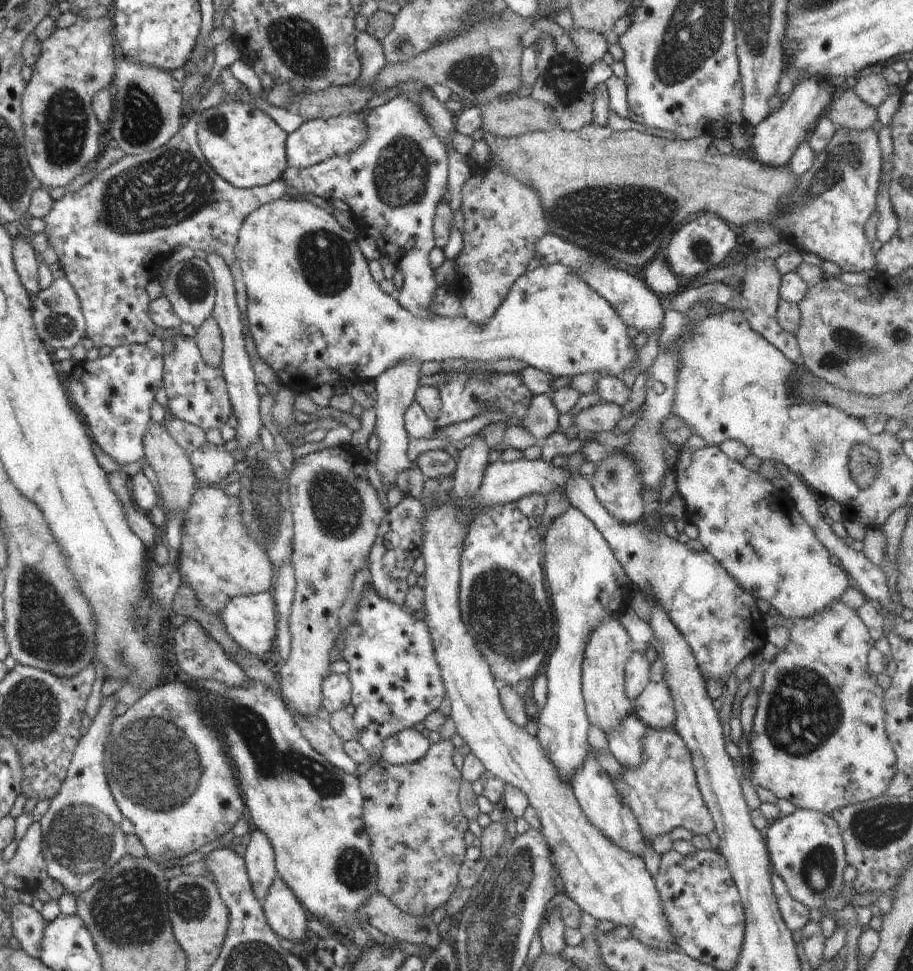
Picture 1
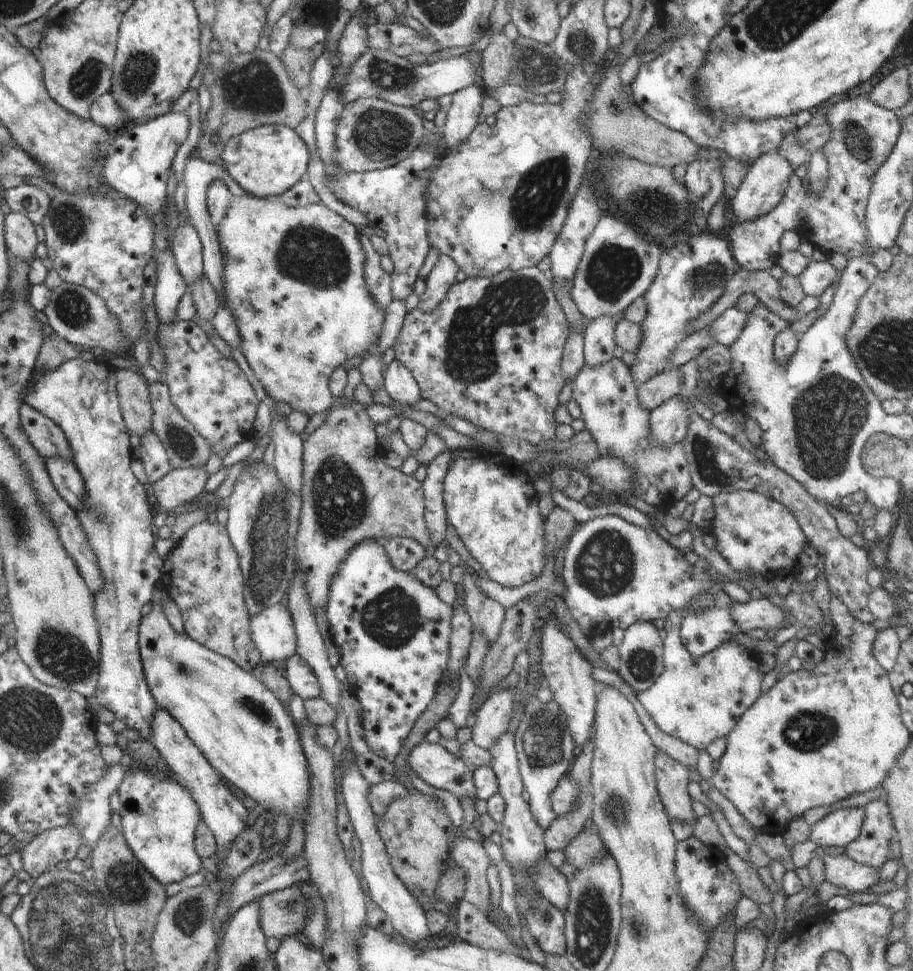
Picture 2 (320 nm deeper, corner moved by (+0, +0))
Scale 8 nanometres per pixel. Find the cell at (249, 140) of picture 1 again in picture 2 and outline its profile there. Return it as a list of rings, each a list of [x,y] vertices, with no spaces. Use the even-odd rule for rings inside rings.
[[[264,125],[232,137],[219,158],[228,174],[246,193],[276,199],[306,178],[310,153],[294,129],[284,125]]]

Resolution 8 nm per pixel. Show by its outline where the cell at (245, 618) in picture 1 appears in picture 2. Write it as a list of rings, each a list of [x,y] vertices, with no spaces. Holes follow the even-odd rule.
[[[267,604],[263,612],[249,619],[251,637],[260,651],[262,662],[286,660],[297,654],[297,638],[289,608],[282,604]]]

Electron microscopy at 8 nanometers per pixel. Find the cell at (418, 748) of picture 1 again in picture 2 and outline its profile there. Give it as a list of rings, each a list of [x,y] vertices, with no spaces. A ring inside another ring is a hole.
[[[421,740],[412,748],[406,763],[426,783],[434,788],[448,790],[461,799],[477,796],[473,771],[441,743],[429,743]]]

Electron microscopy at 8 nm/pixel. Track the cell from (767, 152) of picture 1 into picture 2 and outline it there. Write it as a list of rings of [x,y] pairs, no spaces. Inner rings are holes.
[[[778,151],[759,156],[738,187],[734,198],[730,200],[732,212],[738,222],[755,221],[774,210],[774,207],[780,204],[792,174],[794,174],[792,165],[785,158],[782,158]]]

